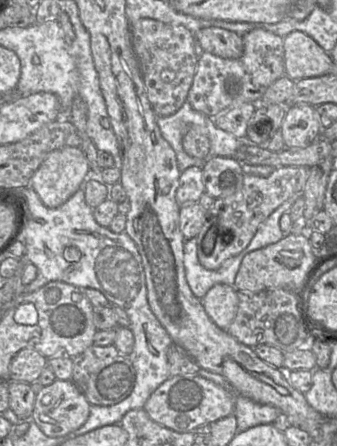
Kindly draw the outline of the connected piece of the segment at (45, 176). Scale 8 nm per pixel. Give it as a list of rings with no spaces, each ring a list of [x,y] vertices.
[[[81,147],[50,152],[29,182],[48,208],[64,204],[90,176],[90,164]]]

